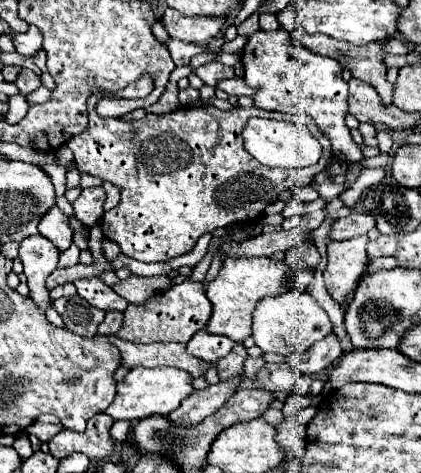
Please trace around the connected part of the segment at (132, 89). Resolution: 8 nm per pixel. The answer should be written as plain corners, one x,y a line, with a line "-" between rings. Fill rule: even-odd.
143,74
139,80
131,82
123,90
117,90
115,96
123,96
123,98
145,98
147,94
151,94
151,90
153,90
153,78
151,78
151,74

